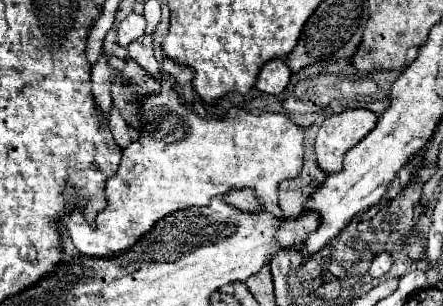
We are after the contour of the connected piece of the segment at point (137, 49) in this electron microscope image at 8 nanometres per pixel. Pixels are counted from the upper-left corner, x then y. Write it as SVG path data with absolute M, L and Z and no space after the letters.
M145 34L145 36L139 38L139 42L133 42L127 50L129 50L129 56L131 56L135 62L139 62L139 66L141 66L143 70L147 70L155 80L161 82L163 78L161 78L161 72L159 72L159 64L157 64L157 60L155 60L155 56L153 56L151 40L153 40L153 36L151 36L151 34Z

